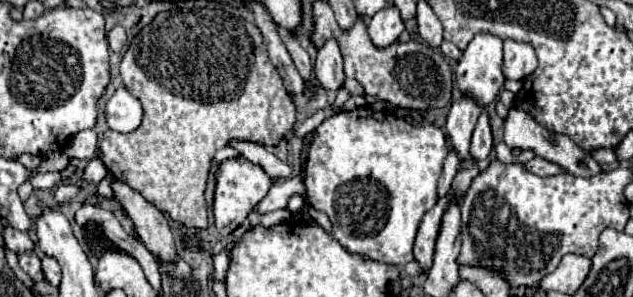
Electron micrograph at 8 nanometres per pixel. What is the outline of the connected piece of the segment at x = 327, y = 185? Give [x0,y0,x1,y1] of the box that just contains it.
[306,106,446,266]

